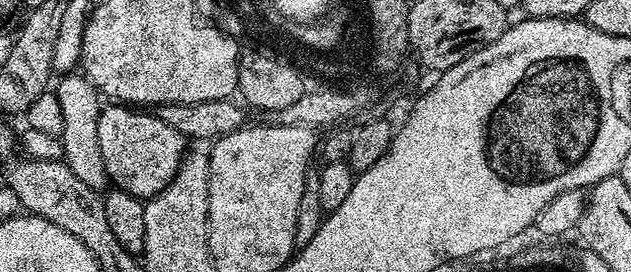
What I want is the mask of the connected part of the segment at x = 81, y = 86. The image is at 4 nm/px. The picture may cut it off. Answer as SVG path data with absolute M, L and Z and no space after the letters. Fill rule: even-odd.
M79 72L62 75L54 83L53 93L61 100L61 113L65 128L61 135L61 158L67 167L89 188L100 192L109 186L105 160L101 156L101 140L97 136L97 120L101 109L101 95L98 90ZM59 81L59 83L57 83ZM56 85L56 86L55 86ZM100 101L100 102L99 102Z

